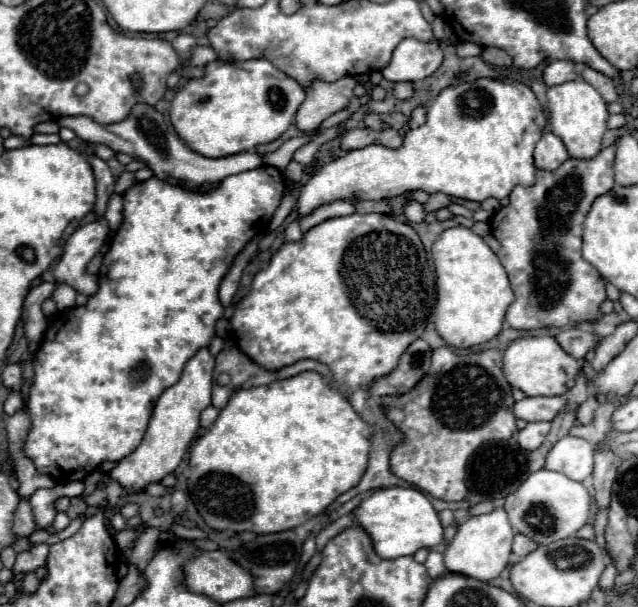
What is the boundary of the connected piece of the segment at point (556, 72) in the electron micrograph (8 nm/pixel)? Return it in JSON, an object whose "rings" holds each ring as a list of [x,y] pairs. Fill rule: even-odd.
{"rings":[[[554,60],[546,66],[544,70],[544,82],[548,86],[556,86],[556,84],[564,84],[570,80],[576,80],[576,66],[570,60]]]}

